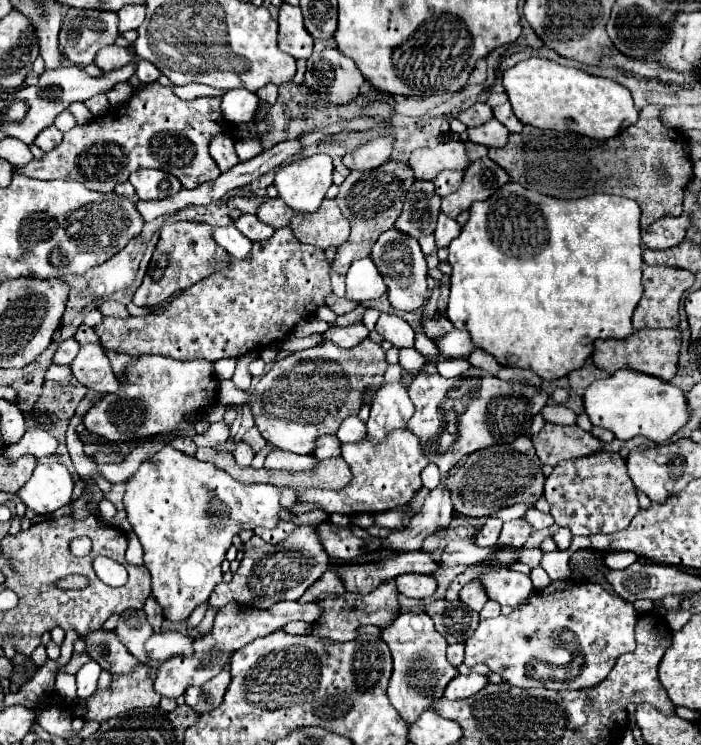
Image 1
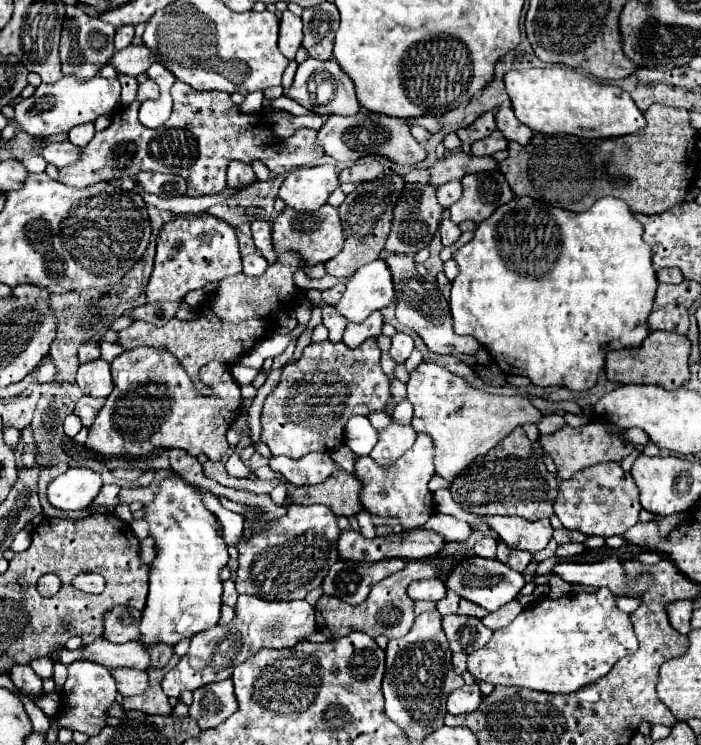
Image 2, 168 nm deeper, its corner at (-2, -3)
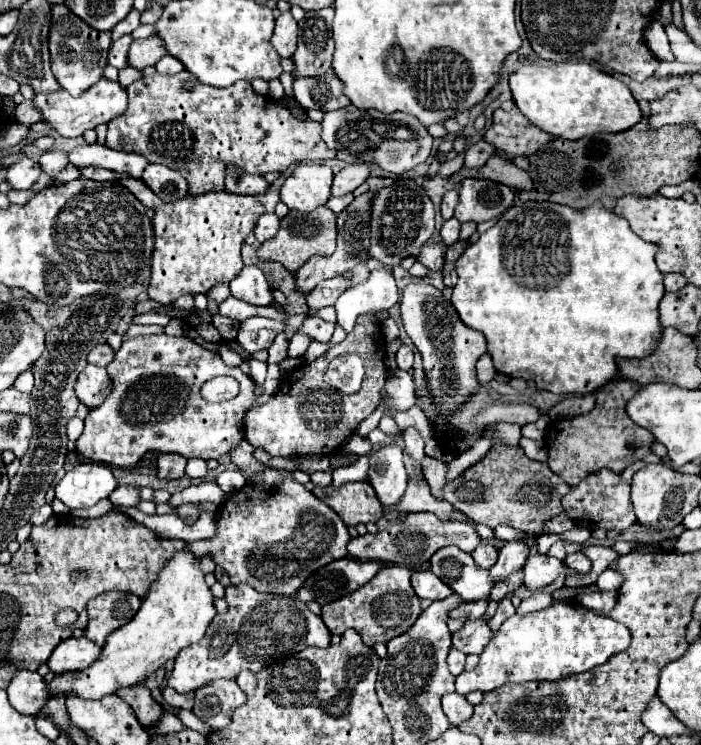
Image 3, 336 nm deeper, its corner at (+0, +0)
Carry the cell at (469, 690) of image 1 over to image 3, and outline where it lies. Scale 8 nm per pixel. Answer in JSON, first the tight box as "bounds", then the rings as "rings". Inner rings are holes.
{"bounds":[441,692,473,726],"rings":[[[451,692],[451,694],[445,694],[441,698],[441,708],[445,712],[445,716],[449,718],[451,726],[459,726],[461,722],[469,720],[471,714],[473,714],[473,706],[465,700],[465,696],[457,694],[457,692]]]}

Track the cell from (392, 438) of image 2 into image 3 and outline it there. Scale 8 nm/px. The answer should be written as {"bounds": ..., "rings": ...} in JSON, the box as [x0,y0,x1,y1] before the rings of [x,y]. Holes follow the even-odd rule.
{"bounds":[369,444,407,512],"rings":[[[397,444],[379,448],[369,458],[369,484],[375,488],[383,512],[395,510],[407,488],[403,452]]]}

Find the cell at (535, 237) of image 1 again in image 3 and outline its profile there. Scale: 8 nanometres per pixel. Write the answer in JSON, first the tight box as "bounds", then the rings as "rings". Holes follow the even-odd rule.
{"bounds":[451,202,665,394],"rings":[[[523,202],[519,206],[511,206],[493,228],[483,232],[479,240],[461,254],[461,258],[457,260],[459,282],[453,288],[451,302],[459,312],[461,320],[469,328],[483,332],[487,340],[487,352],[493,358],[493,366],[497,372],[507,374],[511,378],[533,380],[537,388],[549,390],[553,394],[591,394],[619,374],[617,358],[643,358],[657,348],[655,344],[659,342],[663,332],[659,324],[659,302],[665,294],[663,274],[655,264],[657,250],[659,248],[655,244],[643,242],[643,238],[639,238],[631,230],[625,218],[619,218],[617,214],[605,210],[603,206],[589,206],[589,208],[577,210],[577,208],[571,208],[565,204],[553,204],[553,202]]]}

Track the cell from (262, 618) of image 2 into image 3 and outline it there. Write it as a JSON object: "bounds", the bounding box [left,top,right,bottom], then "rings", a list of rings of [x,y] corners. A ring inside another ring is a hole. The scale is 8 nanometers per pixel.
{"bounds":[167,584,331,694],"rings":[[[231,584],[225,588],[225,600],[227,612],[217,614],[211,620],[207,634],[197,644],[183,648],[175,658],[175,668],[167,678],[167,684],[173,690],[185,694],[221,678],[235,680],[241,670],[259,672],[299,650],[309,646],[327,648],[331,642],[331,632],[323,620],[293,596],[263,594],[249,584]]]}

